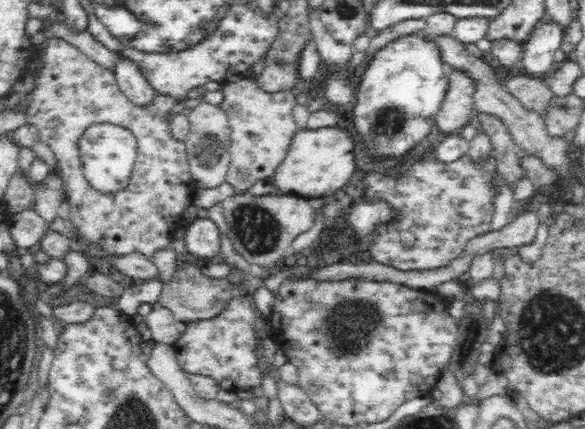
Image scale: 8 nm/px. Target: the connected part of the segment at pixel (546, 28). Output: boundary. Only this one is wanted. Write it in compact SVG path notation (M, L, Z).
M546 19L538 22L524 40L520 63L525 75L543 77L551 73L557 66L554 52L564 41L564 32L556 24Z

